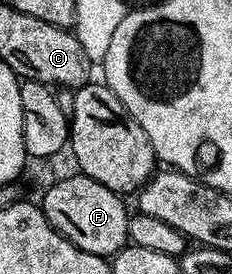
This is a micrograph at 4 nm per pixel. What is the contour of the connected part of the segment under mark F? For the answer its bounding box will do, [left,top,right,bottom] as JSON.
[42,173,130,256]

